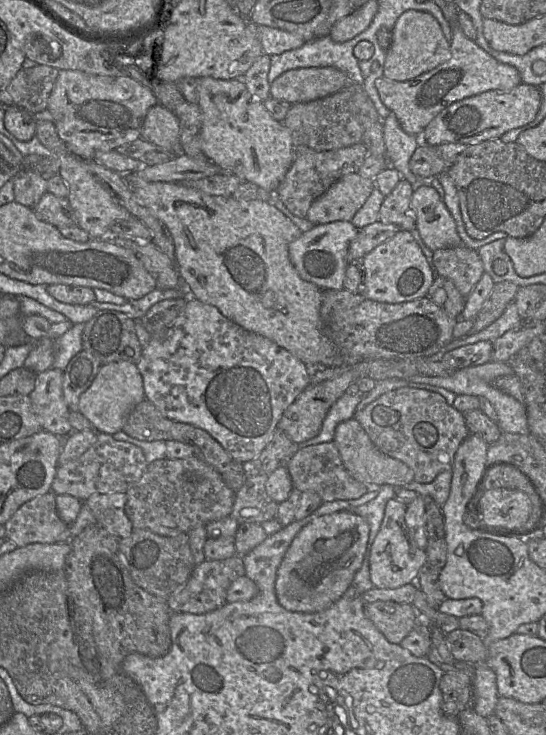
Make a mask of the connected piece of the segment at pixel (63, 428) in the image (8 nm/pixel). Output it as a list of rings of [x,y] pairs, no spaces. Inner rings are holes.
[[[51,367],[37,373],[30,399],[42,431],[68,437],[74,430],[69,423],[70,409],[63,394],[63,371]]]

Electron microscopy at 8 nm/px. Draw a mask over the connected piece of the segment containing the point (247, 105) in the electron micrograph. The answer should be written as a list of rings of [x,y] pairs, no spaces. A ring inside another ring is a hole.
[[[203,77],[199,81],[198,92],[198,105],[202,112],[200,143],[206,158],[225,173],[239,176],[269,192],[276,192],[294,161],[295,146],[289,129],[271,116],[263,102],[251,95],[242,79]]]

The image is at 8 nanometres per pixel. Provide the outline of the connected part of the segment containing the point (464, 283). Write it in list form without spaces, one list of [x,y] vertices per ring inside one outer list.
[[[466,245],[433,251],[437,274],[451,280],[466,298],[484,273],[478,251]]]

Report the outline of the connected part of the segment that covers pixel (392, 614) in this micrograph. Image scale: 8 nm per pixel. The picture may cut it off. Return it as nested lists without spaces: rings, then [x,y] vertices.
[[[375,601],[364,604],[364,613],[384,637],[393,644],[401,641],[422,621],[411,604]]]

